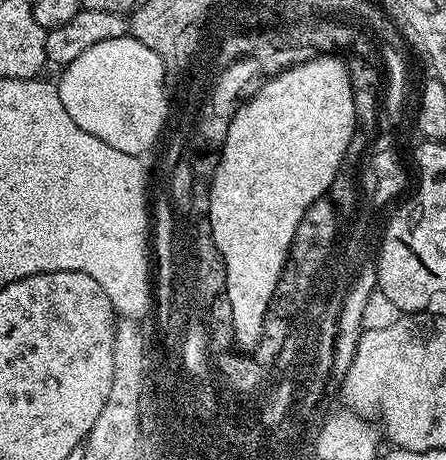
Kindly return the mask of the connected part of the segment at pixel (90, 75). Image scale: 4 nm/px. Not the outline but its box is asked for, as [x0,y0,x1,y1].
[56,35,164,157]

